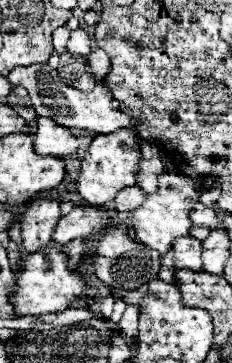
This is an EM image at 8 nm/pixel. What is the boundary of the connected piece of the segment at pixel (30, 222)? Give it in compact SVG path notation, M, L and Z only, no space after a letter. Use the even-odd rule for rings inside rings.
M36 198L22 214L22 246L26 252L38 252L52 242L52 232L60 220L60 202L50 198Z

